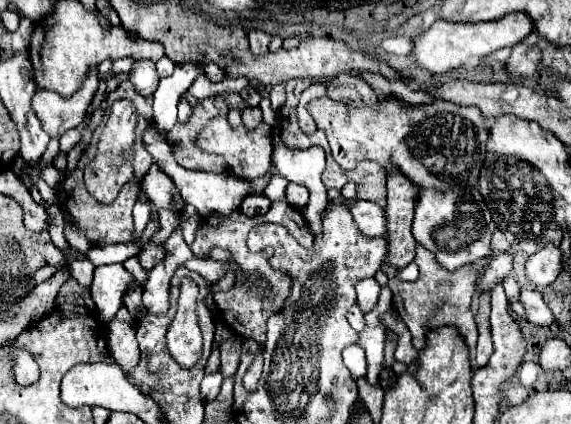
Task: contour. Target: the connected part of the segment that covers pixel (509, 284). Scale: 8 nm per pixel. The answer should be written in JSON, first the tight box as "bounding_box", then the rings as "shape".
{"bounding_box":[503,274,520,302],"shape":[[[510,274],[503,282],[503,288],[505,294],[510,302],[517,301],[520,295],[520,287],[516,280],[514,280],[513,274]]]}

